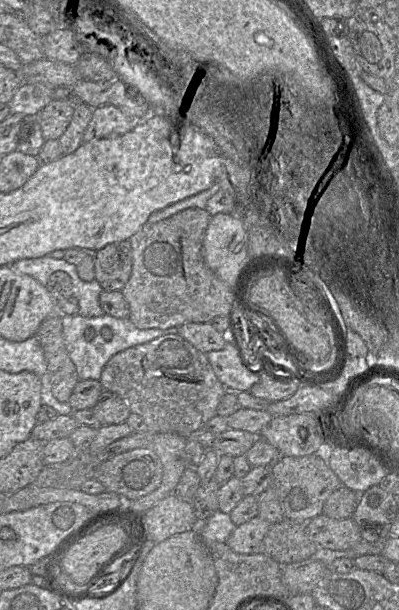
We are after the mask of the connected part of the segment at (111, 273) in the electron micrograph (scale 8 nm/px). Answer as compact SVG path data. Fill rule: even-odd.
M129 239L110 243L94 253L95 279L103 290L121 291L131 276L132 247Z

